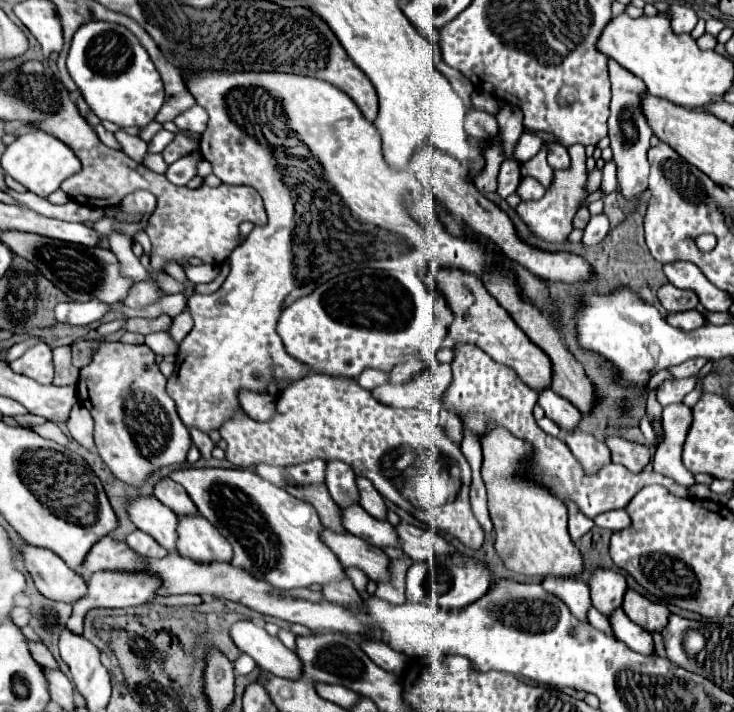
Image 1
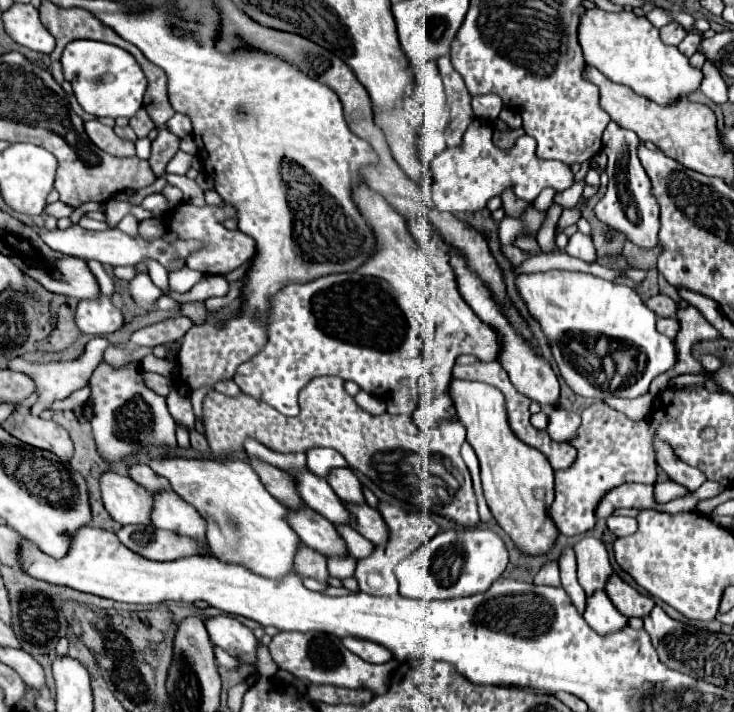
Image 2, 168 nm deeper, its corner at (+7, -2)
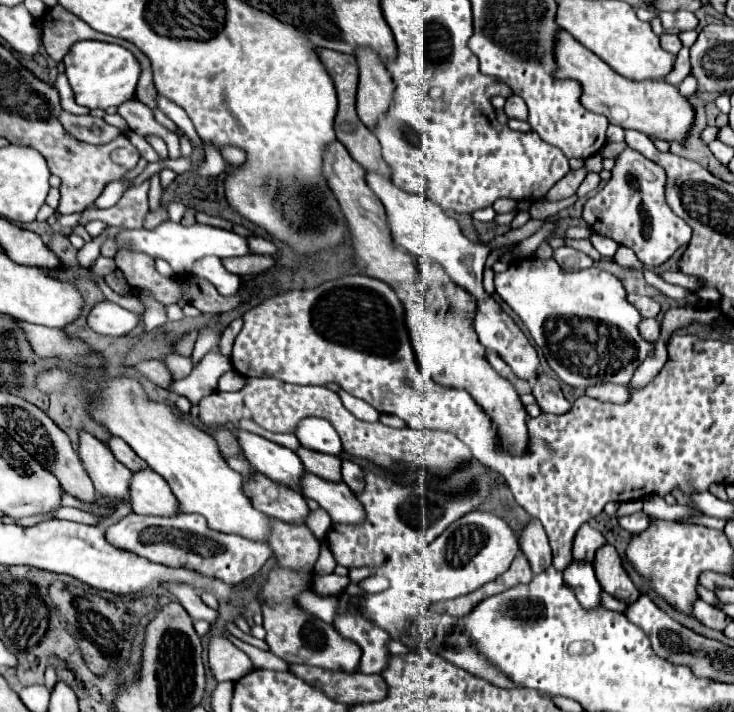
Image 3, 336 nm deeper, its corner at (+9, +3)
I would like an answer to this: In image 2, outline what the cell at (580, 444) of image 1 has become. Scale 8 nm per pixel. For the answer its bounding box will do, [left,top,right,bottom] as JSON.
[547,405,581,441]

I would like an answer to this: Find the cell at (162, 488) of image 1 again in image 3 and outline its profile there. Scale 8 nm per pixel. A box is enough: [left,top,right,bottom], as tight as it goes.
[107,438,149,470]

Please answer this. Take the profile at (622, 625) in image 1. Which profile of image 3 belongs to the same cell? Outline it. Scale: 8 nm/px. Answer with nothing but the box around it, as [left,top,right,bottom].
[563,560,603,610]

